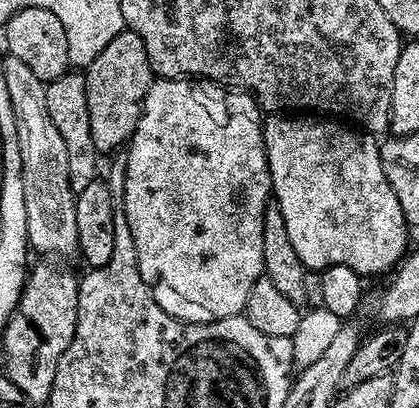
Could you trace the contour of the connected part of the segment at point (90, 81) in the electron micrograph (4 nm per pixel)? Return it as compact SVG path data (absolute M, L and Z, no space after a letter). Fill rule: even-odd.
M124 28L99 55L84 70L85 86L87 87L87 111L91 115L91 143L95 143L98 154L105 155L112 149L117 149L126 144L132 138L134 131L137 130L137 124L141 118L141 105L145 101L145 96L149 86L155 80L155 74L152 65L147 59L147 47L143 47L143 39L131 28Z

